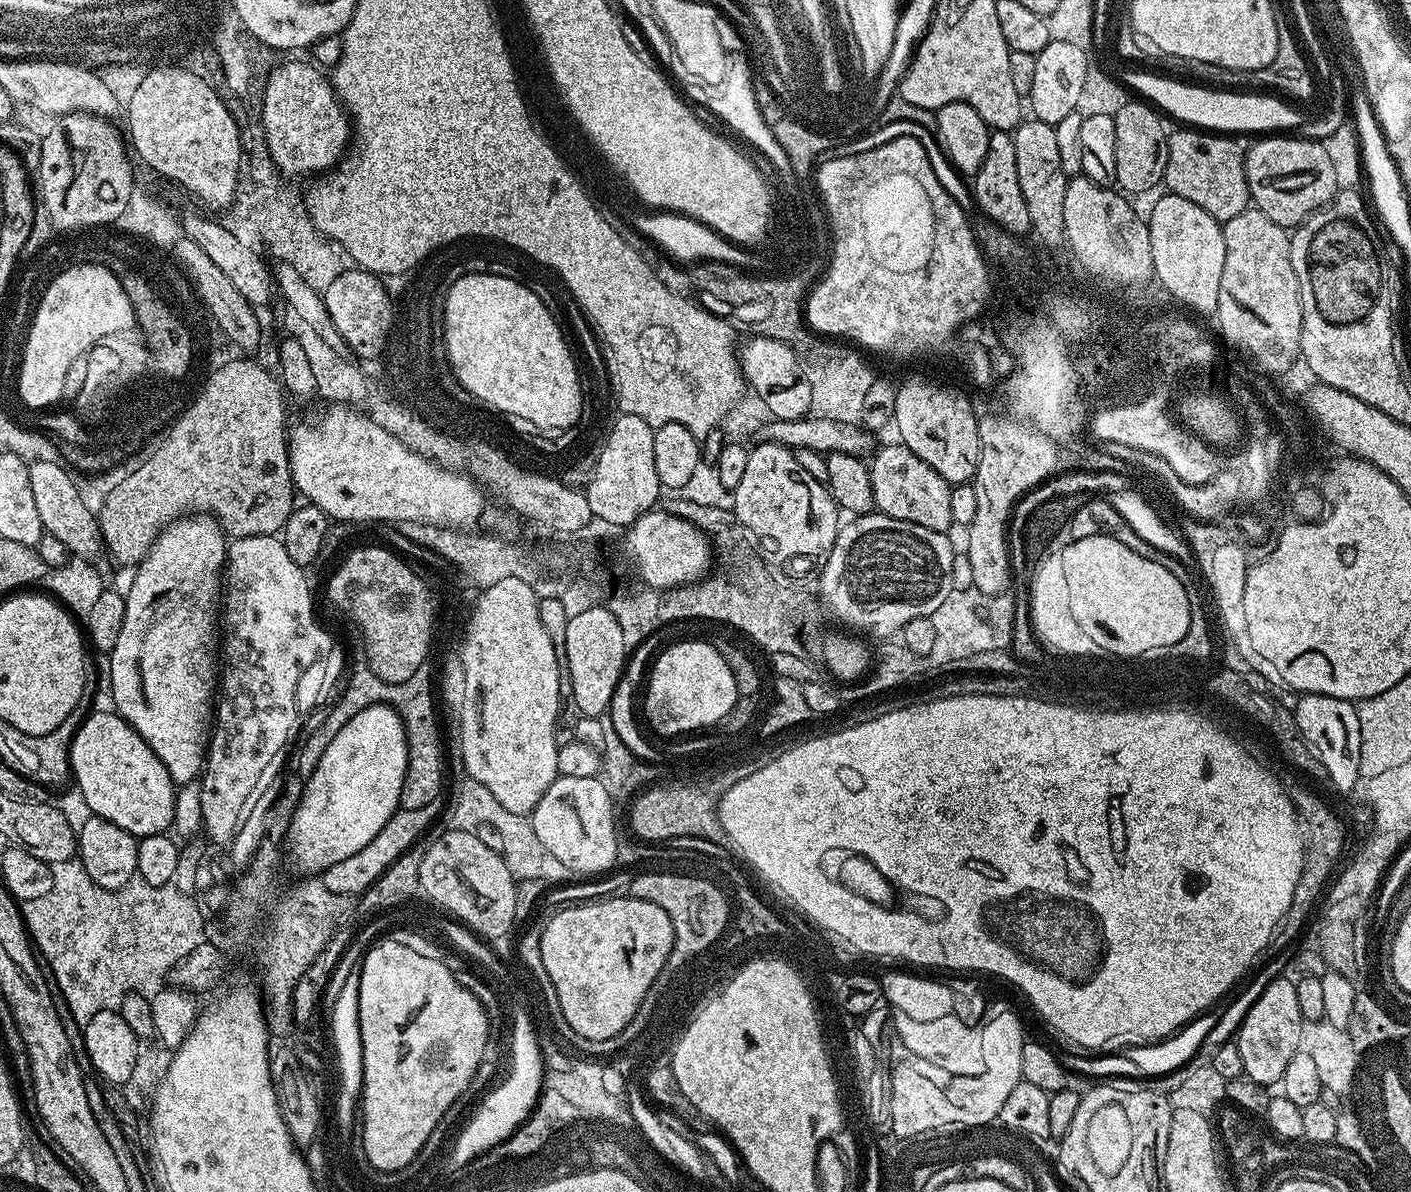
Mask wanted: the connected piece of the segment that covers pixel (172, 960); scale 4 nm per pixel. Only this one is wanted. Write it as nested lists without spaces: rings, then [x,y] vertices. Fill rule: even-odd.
[[[76,858],[52,865],[50,894],[23,901],[22,915],[24,927],[62,997],[66,1012],[68,1007],[67,1015],[72,1015],[80,1026],[88,1024],[94,1014],[119,1009],[120,1003],[132,992],[155,994],[161,991],[168,971],[201,942],[200,916],[196,916],[196,908],[192,908],[180,892],[155,888],[139,878],[126,882],[121,888],[103,888],[92,881]]]

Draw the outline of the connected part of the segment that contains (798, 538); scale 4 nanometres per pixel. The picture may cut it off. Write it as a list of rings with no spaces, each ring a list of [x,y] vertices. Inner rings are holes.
[[[767,442],[757,445],[748,453],[742,482],[731,493],[730,504],[736,519],[757,541],[764,543],[765,550],[772,555],[771,563],[788,571],[789,581],[815,577],[828,561],[836,535],[840,533],[840,509],[827,487],[798,464],[793,449]]]

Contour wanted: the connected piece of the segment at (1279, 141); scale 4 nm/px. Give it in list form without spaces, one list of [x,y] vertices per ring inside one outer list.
[[[1264,136],[1257,139],[1260,141],[1247,147],[1244,165],[1253,205],[1270,221],[1292,230],[1313,212],[1329,204],[1338,187],[1333,163],[1322,148],[1321,141],[1290,137],[1294,136]]]

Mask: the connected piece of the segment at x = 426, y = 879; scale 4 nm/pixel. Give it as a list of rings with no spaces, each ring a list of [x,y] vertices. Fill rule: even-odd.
[[[445,830],[432,845],[424,848],[420,892],[428,895],[438,907],[445,908],[449,917],[471,929],[478,937],[496,940],[506,935],[517,923],[517,883],[503,855],[485,846],[475,831]]]

